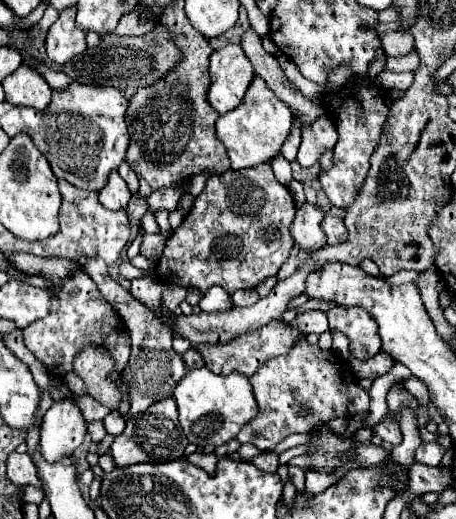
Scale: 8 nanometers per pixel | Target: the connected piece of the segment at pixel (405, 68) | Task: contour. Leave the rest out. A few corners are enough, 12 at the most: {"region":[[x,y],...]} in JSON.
{"region":[[417,52],[389,56],[387,70],[415,72],[419,66]]}

